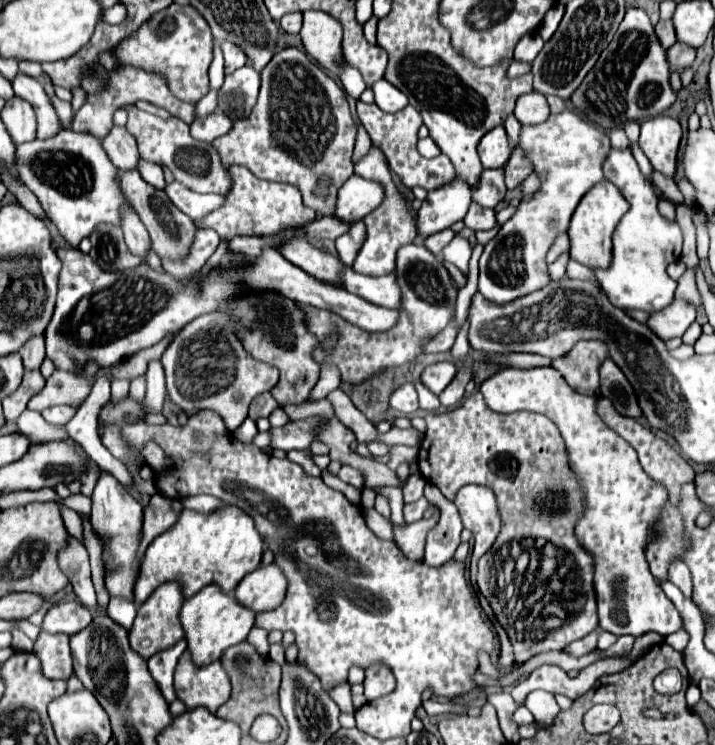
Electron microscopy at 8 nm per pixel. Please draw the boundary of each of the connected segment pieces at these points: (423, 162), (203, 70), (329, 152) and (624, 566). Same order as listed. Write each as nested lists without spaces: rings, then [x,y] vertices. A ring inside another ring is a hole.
[[[358,100],[358,118],[360,118],[362,126],[366,128],[366,132],[370,134],[372,144],[382,150],[382,154],[388,160],[390,170],[400,176],[404,186],[408,186],[408,188],[420,186],[420,188],[430,192],[430,190],[440,188],[442,184],[452,182],[454,166],[452,166],[448,156],[438,156],[438,158],[428,160],[428,158],[420,156],[420,152],[416,150],[418,128],[422,126],[422,116],[412,106],[406,106],[394,114],[386,114],[376,104],[364,104]]]
[[[172,4],[162,12],[150,16],[150,20],[142,24],[142,28],[122,40],[114,50],[114,58],[120,64],[160,74],[176,98],[196,104],[210,90],[208,66],[212,62],[212,32],[198,10],[194,10],[192,6]]]
[[[282,48],[262,70],[258,104],[248,118],[236,120],[232,130],[212,146],[218,150],[224,168],[244,166],[254,176],[270,182],[296,186],[304,202],[316,212],[332,212],[338,188],[354,174],[352,150],[356,126],[348,110],[344,90],[298,48]],[[276,94],[276,116],[272,98]],[[328,178],[326,198],[316,194],[318,180]]]
[[[550,366],[500,370],[482,382],[480,392],[494,412],[538,412],[548,416],[562,432],[570,466],[586,494],[586,512],[576,524],[576,536],[596,562],[594,588],[600,628],[614,632],[616,636],[642,636],[646,632],[668,636],[682,628],[678,610],[662,592],[646,562],[646,546],[656,536],[656,522],[666,508],[668,490],[648,478],[638,462],[636,450],[600,420],[596,414],[596,398],[570,388],[564,376]]]

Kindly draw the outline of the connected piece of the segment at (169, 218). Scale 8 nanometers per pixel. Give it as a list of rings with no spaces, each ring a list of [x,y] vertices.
[[[138,170],[122,174],[122,190],[130,198],[134,210],[138,212],[138,216],[142,220],[142,224],[146,226],[146,230],[150,234],[152,248],[158,252],[158,256],[170,256],[170,258],[186,256],[186,252],[190,250],[190,244],[194,240],[196,226],[186,214],[178,212],[178,208],[174,208],[174,204],[170,204],[170,198],[166,196],[166,192],[146,184],[146,180],[142,180]]]

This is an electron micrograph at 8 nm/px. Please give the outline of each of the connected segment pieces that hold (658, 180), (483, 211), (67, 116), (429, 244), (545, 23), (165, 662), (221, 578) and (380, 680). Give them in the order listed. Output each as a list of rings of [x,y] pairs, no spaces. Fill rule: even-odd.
[[[652,172],[652,180],[654,180],[654,184],[656,184],[670,200],[674,200],[674,202],[678,202],[678,204],[684,202],[682,192],[678,190],[678,186],[676,186],[674,180],[670,180],[668,176],[658,176],[658,172]]]
[[[472,200],[468,214],[464,216],[464,224],[472,230],[490,230],[496,224],[496,214],[490,208],[482,208]]]
[[[50,88],[50,96],[52,96],[54,106],[56,106],[56,112],[58,112],[58,116],[60,116],[62,128],[64,128],[64,130],[70,130],[70,124],[72,124],[70,120],[74,120],[74,110],[72,110],[72,106],[70,106],[68,102],[58,100],[58,98],[56,98],[56,94],[54,94],[54,88]]]
[[[442,230],[442,232],[434,234],[434,236],[428,236],[422,244],[424,244],[432,254],[440,254],[442,248],[444,248],[446,244],[450,244],[450,240],[452,240],[454,236],[456,236],[456,234],[454,234],[452,230]]]
[[[556,4],[554,8],[550,8],[550,12],[546,12],[546,16],[542,18],[540,30],[538,30],[544,40],[548,40],[548,38],[556,32],[556,28],[558,28],[562,16],[564,16],[564,6],[562,6],[562,4]]]
[[[178,642],[176,646],[164,650],[164,652],[158,652],[154,654],[150,660],[148,660],[148,670],[152,674],[152,678],[156,680],[162,696],[168,700],[168,702],[174,702],[176,700],[176,692],[174,692],[174,684],[172,684],[172,676],[174,676],[174,668],[176,668],[176,662],[180,658],[180,654],[186,650],[186,642]]]
[[[224,506],[210,514],[184,508],[178,522],[156,536],[148,546],[134,584],[134,604],[140,606],[146,602],[146,598],[164,582],[178,582],[184,598],[194,596],[202,586],[212,582],[222,592],[232,592],[246,574],[260,566],[262,552],[264,540],[254,528],[254,520],[246,516],[246,512],[240,512],[240,508]]]
[[[376,662],[370,668],[366,668],[366,678],[364,678],[364,696],[368,702],[386,696],[394,690],[394,674],[390,672],[388,666]]]

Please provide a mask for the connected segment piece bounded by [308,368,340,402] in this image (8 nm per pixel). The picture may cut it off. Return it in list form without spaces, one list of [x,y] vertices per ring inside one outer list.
[[[322,368],[320,372],[320,380],[316,384],[316,388],[312,390],[308,402],[314,402],[314,400],[322,400],[326,398],[332,390],[336,390],[340,384],[340,376],[338,376],[338,370],[336,368]]]

